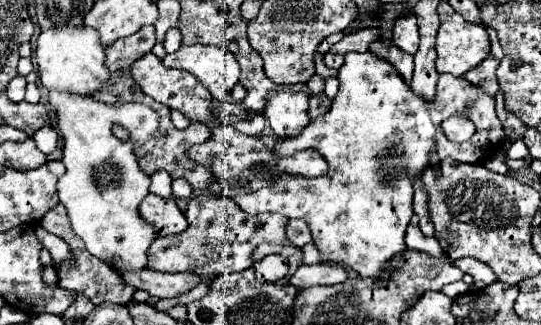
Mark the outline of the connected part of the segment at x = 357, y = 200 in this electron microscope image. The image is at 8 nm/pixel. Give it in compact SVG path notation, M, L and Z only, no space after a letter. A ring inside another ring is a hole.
M371 52L365 54L345 54L345 64L339 68L339 92L331 104L331 110L313 120L301 134L301 138L287 138L273 146L273 152L277 158L293 156L299 150L313 148L317 150L329 164L329 170L325 176L319 178L305 178L305 176L293 176L269 170L263 166L263 162L249 166L243 172L233 172L231 166L223 158L211 160L211 168L217 176L217 180L223 186L235 186L231 190L231 200L247 214L259 214L259 212L279 212L287 218L303 218L313 234L313 242L321 252L323 262L333 264L345 264L359 272L363 278L377 278L381 274L383 266L391 262L397 254L401 254L405 246L405 228L409 226L409 220L413 216L413 182L421 174L421 170L429 164L429 154L435 148L439 158L451 156L461 162L469 164L481 164L499 150L501 136L505 134L503 124L499 122L495 114L495 100L481 94L477 86L469 86L465 78L455 78L451 74L439 76L437 84L437 96L433 102L423 102L423 98L417 98L413 90L405 84L405 80L389 66L387 62L381 62L381 58L373 58ZM471 102L471 120L477 126L477 132L471 140L463 144L453 144L445 138L441 122L453 114L461 114L467 110L467 104ZM255 176L269 176L273 180L271 186L259 188L259 190L245 190L245 184Z

